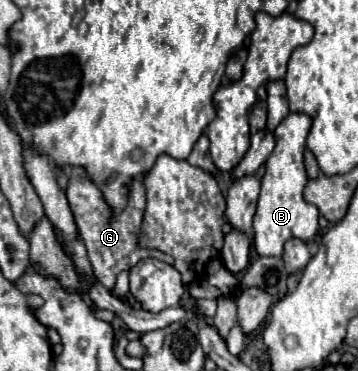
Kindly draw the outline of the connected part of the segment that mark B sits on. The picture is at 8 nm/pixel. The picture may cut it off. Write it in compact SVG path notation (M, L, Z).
M290 113L274 131L276 147L266 161L266 173L262 177L262 191L258 199L258 209L254 215L254 247L262 257L282 257L284 245L298 237L308 243L318 233L318 209L304 201L304 187L308 183L308 175L304 169L304 149L306 137L310 133L312 119L304 113Z

